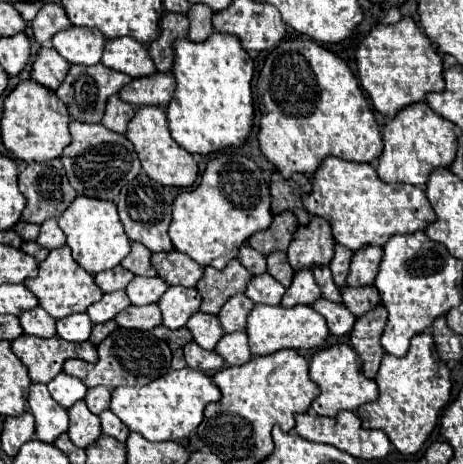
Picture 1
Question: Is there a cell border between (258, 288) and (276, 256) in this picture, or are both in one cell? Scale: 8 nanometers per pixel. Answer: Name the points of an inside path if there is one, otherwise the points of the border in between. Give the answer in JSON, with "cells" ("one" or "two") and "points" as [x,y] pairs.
{"cells":"two","points":[[267,272],[270,273],[277,281],[279,281],[279,283],[282,283],[283,287],[286,288]]}

